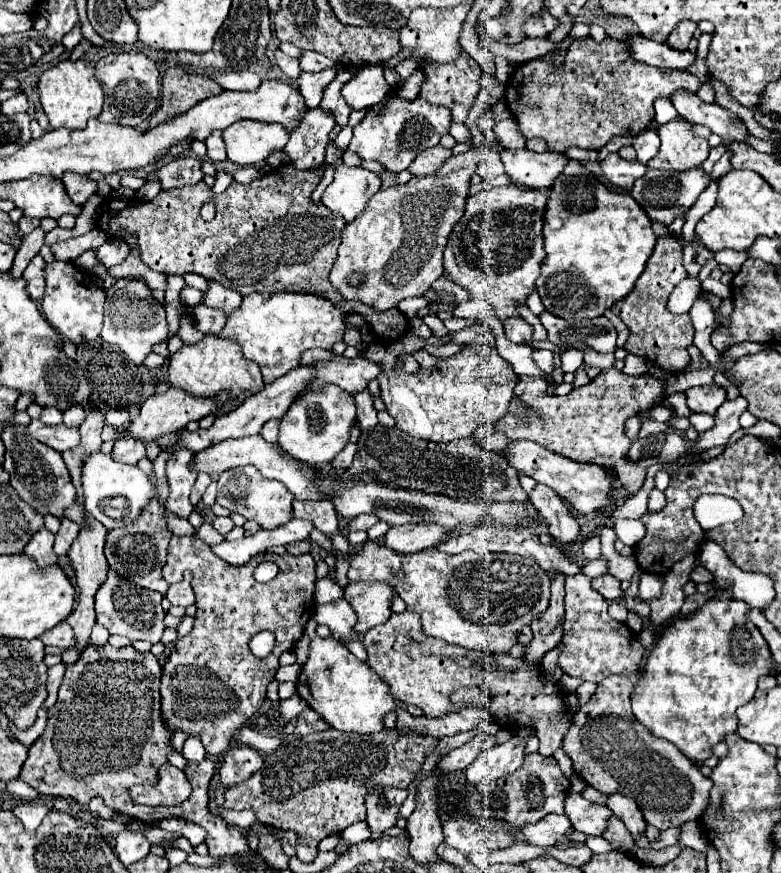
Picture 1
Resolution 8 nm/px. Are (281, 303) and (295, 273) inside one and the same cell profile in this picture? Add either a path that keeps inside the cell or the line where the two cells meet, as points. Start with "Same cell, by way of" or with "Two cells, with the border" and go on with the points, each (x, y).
Two cells, with the border (242, 297), (252, 293), (268, 295), (281, 292), (314, 294), (330, 300), (335, 305), (335, 308), (338, 308), (346, 315)

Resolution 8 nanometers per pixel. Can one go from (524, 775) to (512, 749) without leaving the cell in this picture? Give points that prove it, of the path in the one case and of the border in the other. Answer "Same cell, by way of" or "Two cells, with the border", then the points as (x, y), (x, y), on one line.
Two cells, with the border (471, 788), (479, 787), (484, 783), (494, 782), (502, 779), (503, 776), (510, 775), (510, 773), (515, 772), (523, 764), (526, 755)

